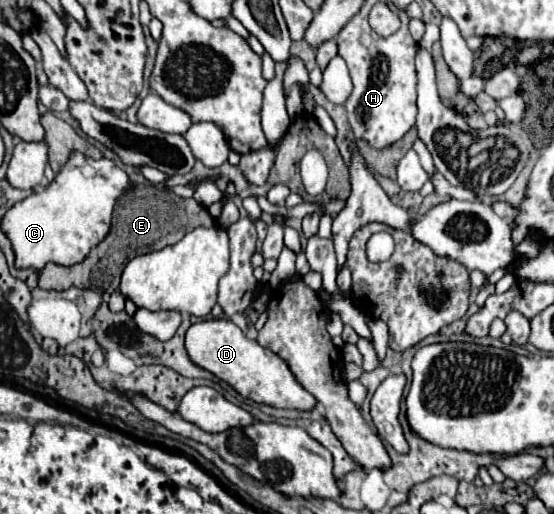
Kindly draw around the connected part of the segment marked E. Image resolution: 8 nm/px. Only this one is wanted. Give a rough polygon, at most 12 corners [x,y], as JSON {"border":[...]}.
{"border":[[137,184],[111,232],[73,266],[45,264],[39,288],[115,292],[131,258],[215,220],[163,186]]}

